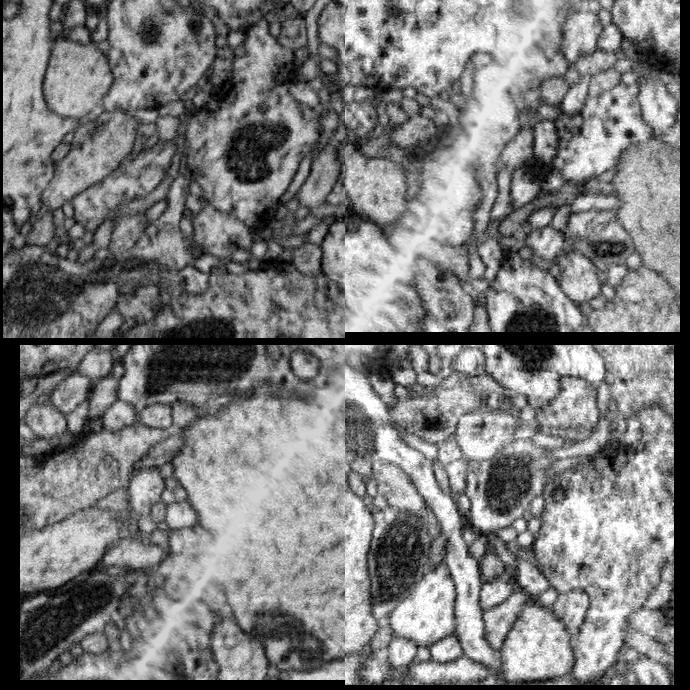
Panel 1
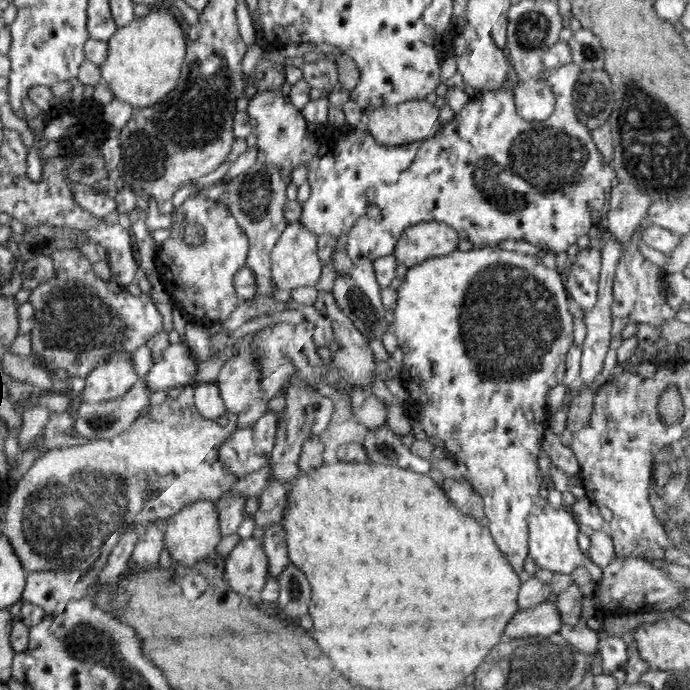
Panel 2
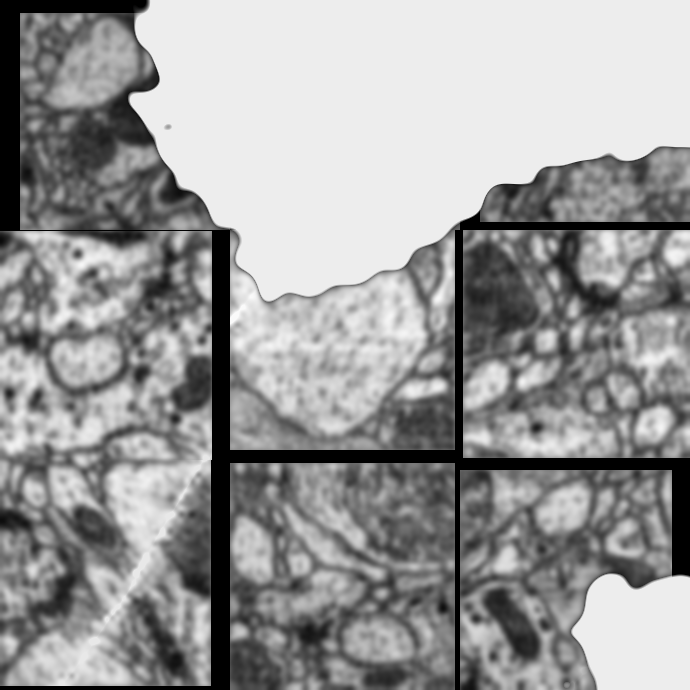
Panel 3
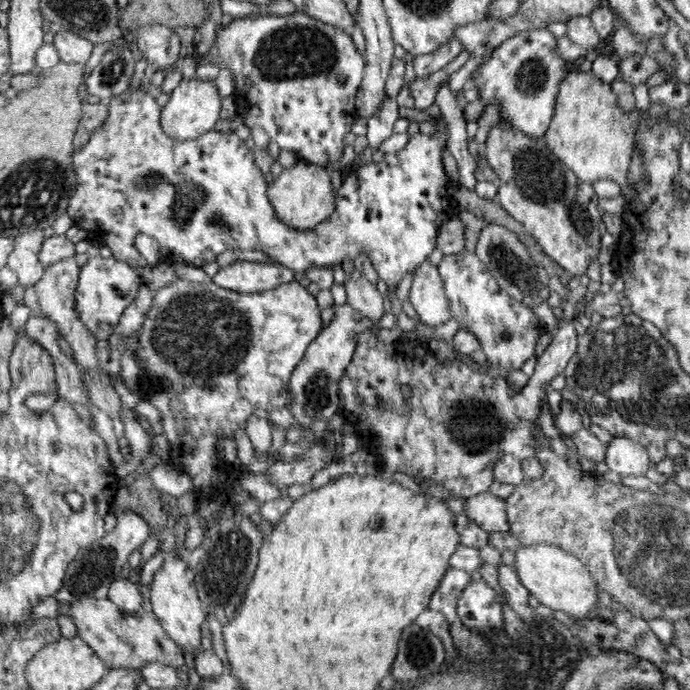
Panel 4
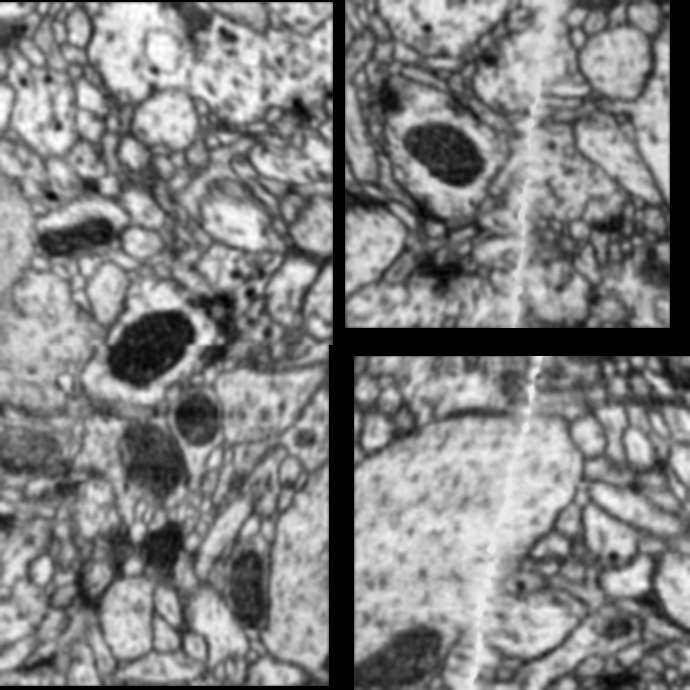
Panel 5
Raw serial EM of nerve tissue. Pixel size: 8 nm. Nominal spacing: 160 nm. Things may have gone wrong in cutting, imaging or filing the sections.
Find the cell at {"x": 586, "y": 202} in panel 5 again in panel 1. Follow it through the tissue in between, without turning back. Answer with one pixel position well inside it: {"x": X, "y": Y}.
{"x": 136, "y": 177}

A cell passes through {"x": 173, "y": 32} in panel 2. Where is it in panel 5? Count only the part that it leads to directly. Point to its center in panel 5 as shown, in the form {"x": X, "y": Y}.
{"x": 620, "y": 60}

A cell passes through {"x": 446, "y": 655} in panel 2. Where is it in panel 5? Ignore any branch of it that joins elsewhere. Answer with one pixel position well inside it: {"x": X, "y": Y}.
{"x": 416, "y": 540}

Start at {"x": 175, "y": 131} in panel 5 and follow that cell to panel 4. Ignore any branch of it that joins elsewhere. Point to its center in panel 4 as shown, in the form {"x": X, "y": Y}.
{"x": 194, "y": 108}

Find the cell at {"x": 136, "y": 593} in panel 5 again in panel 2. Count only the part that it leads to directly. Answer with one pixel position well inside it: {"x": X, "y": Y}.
{"x": 671, "y": 646}

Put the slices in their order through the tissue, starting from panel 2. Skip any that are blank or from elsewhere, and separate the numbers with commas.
2, 3, 4, 1, 5

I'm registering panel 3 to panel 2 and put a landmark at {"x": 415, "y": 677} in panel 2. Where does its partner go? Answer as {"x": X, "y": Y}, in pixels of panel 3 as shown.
{"x": 326, "y": 423}

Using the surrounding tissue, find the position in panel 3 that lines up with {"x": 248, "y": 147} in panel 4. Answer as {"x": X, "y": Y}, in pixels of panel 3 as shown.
{"x": 159, "y": 323}

